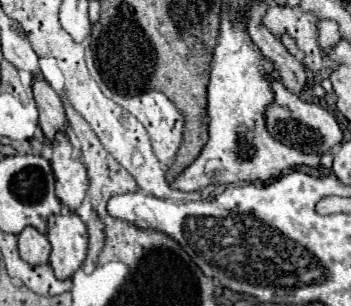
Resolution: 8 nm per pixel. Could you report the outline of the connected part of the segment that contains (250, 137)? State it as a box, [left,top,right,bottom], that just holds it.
[170,20,320,192]

